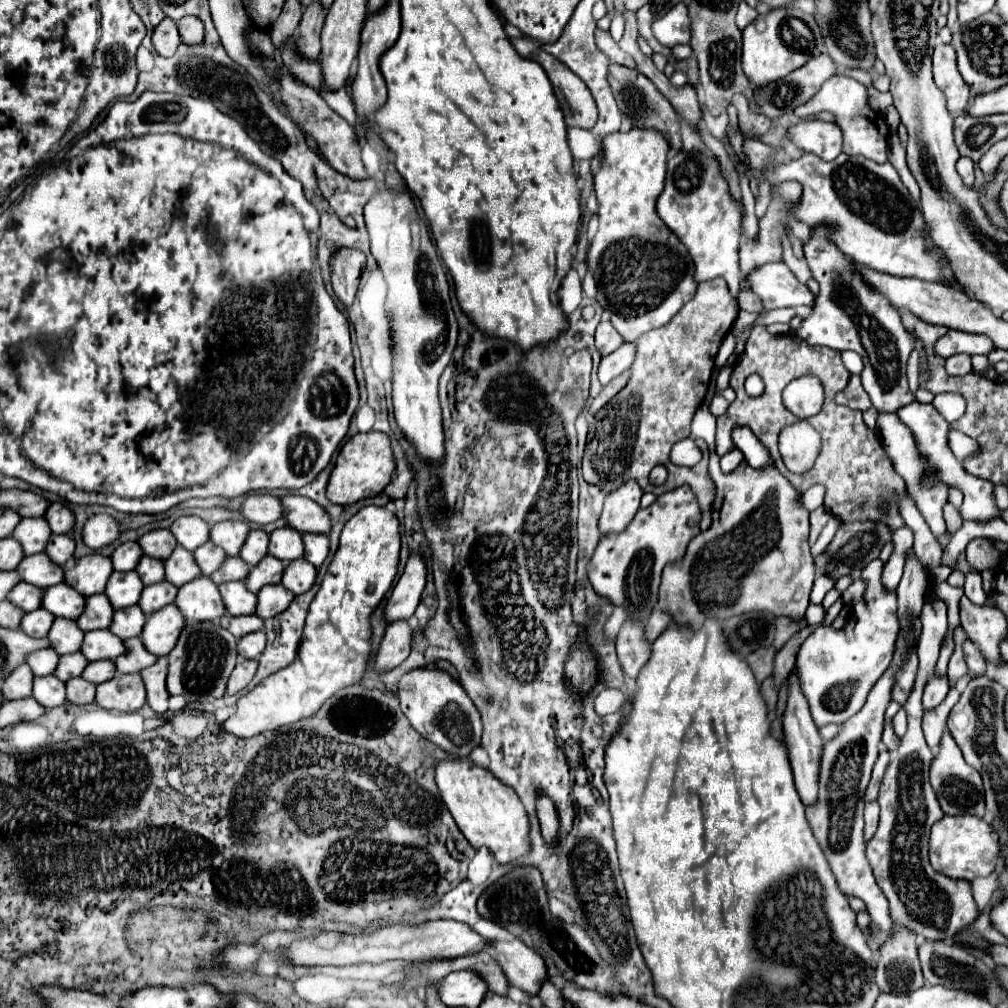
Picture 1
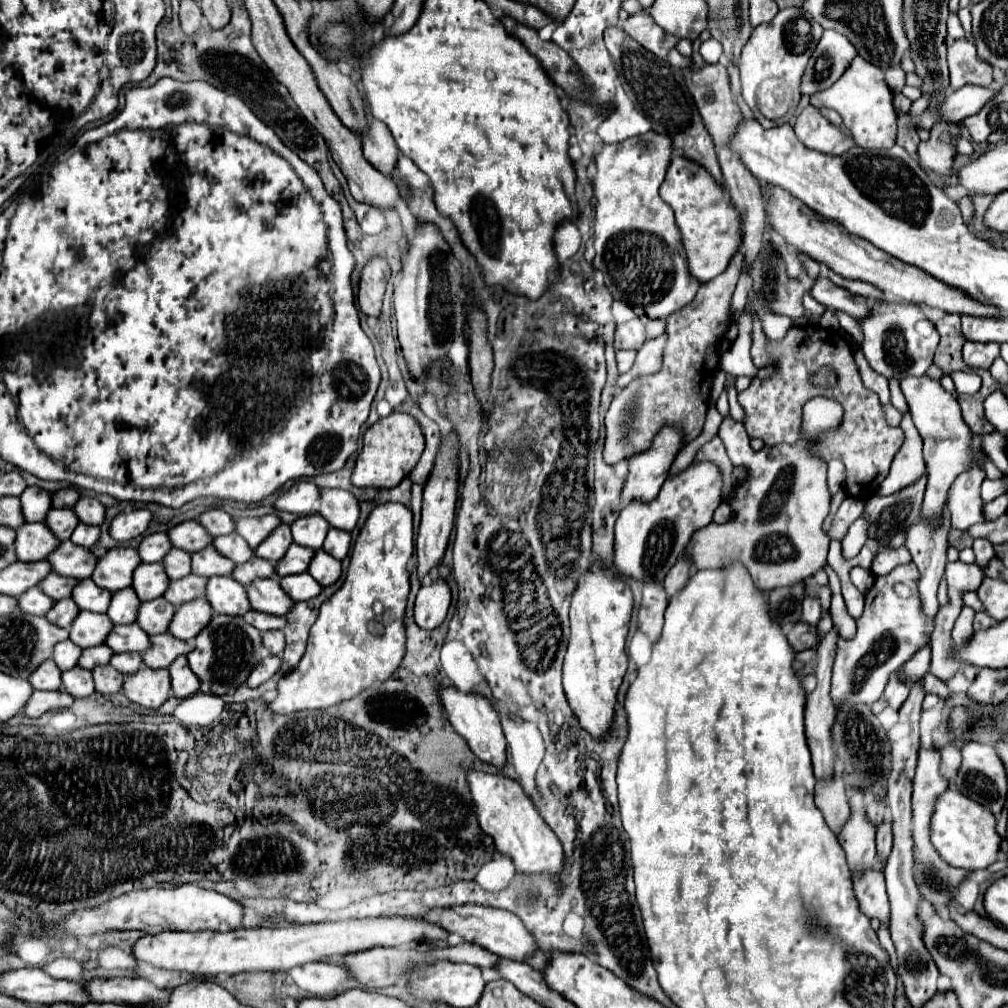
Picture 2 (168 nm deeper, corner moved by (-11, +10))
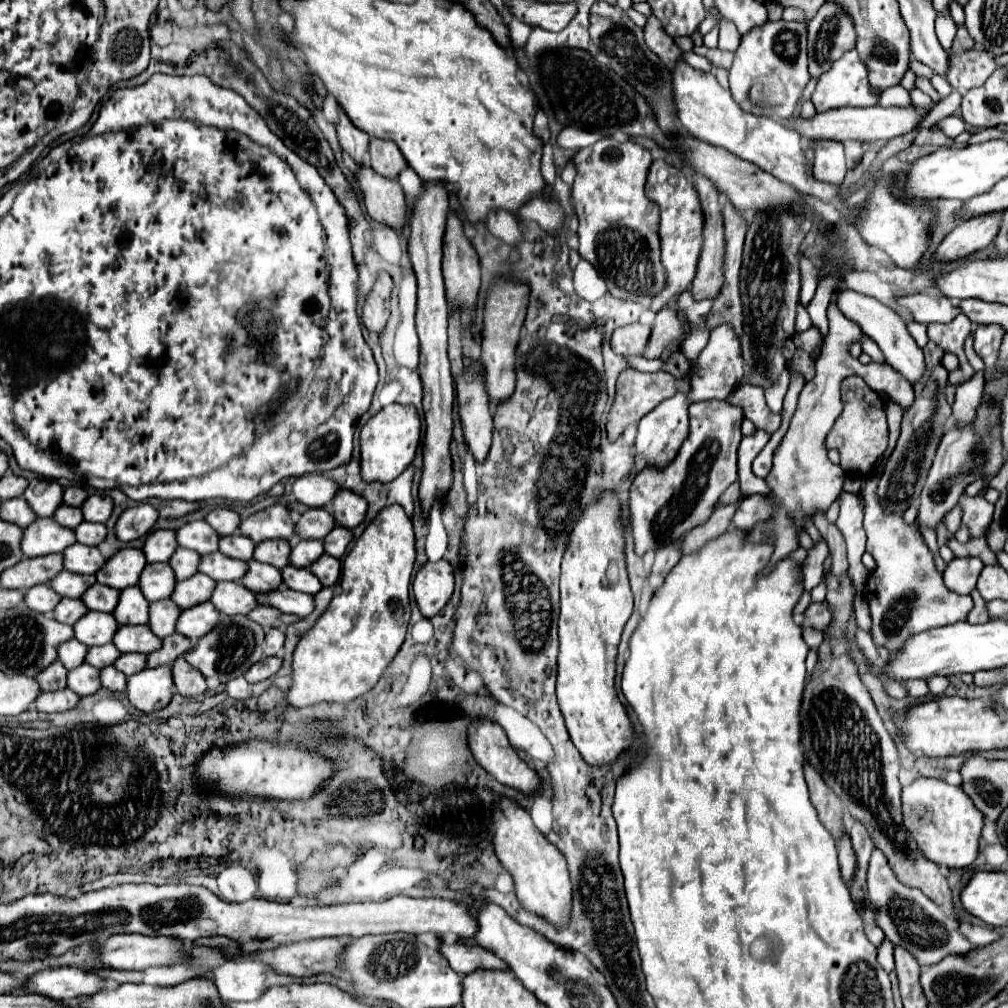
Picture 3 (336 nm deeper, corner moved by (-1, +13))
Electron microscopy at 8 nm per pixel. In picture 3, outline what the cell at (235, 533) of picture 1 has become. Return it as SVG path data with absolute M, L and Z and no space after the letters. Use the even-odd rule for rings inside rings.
M282 503L266 507L240 523L240 533L250 537L256 545L268 539L286 539L296 537L296 523L290 517L290 509Z

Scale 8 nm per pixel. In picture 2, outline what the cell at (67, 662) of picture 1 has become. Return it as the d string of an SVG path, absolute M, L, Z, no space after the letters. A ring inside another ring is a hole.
M106 644L92 646L92 648L84 648L84 650L82 650L82 656L80 656L80 660L78 660L78 666L92 670L92 668L98 666L98 664L108 664L108 660L110 660L112 654L114 654L114 652L112 652Z

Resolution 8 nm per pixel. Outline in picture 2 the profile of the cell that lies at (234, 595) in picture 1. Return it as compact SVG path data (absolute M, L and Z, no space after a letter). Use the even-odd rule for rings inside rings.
M278 578L254 580L252 584L246 586L246 594L248 594L252 610L258 610L258 612L284 616L294 606L294 602L286 598L284 590L280 588Z

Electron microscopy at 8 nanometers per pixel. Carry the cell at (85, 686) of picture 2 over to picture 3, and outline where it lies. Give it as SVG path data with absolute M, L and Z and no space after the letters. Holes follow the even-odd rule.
M84 663L76 669L72 669L68 673L68 687L72 691L76 691L80 697L86 697L86 695L92 695L96 693L102 685L100 685L100 669Z

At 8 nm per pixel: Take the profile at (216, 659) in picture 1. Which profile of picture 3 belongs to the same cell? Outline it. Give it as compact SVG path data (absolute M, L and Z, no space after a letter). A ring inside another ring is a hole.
M222 615L220 625L214 627L202 639L198 639L196 647L184 653L184 659L188 659L188 663L196 667L206 679L218 679L220 683L228 683L230 679L244 675L254 663L258 663L264 657L264 637L266 631L262 625L252 623L246 615L234 615L234 641L232 641L232 617Z

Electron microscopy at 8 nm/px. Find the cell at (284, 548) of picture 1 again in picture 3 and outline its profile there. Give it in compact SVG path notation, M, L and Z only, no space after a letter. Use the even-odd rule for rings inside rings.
M308 509L296 523L296 535L300 539L324 539L324 535L328 535L334 527L336 521L326 509Z

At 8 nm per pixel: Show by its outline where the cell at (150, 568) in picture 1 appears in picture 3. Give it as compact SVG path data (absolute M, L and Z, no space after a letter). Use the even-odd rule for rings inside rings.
M184 547L176 549L176 553L170 559L170 567L174 569L176 579L184 581L184 579L196 575L198 573L198 565L200 565L200 557L202 555L196 553L196 551L190 551L190 549L184 549Z

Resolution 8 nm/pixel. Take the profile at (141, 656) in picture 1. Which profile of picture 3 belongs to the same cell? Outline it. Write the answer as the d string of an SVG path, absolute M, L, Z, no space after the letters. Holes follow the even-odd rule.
M180 633L170 635L170 637L164 639L162 649L158 649L158 651L154 651L154 653L148 655L148 667L170 665L170 663L174 663L180 655L184 655L186 651L190 651L192 647L194 647L194 643L192 643L188 637L184 637L184 635L180 635Z

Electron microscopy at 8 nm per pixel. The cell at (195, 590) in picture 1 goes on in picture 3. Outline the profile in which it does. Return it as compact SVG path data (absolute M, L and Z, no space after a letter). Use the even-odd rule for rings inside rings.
M220 581L210 601L224 615L248 615L252 607L258 607L256 595L248 591L242 583L234 581Z

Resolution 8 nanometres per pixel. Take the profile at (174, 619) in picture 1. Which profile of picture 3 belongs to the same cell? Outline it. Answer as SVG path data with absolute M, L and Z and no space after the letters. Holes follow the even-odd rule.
M210 601L194 605L186 611L182 611L178 623L176 623L176 631L186 635L188 639L196 641L200 639L200 635L206 635L208 631L212 631L212 627L216 627L216 623L220 623L220 613L212 607Z

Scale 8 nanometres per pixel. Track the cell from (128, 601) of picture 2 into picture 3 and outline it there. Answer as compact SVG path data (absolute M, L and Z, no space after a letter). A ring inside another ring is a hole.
M126 587L120 593L118 607L114 609L114 617L120 625L138 625L148 623L148 607L150 603L144 599L138 587Z

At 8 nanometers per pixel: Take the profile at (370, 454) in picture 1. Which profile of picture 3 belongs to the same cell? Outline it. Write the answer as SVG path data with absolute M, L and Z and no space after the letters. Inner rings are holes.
M392 403L378 411L360 431L360 451L362 451L362 477L366 481L388 483L396 479L416 457L420 443L420 417L414 405Z

